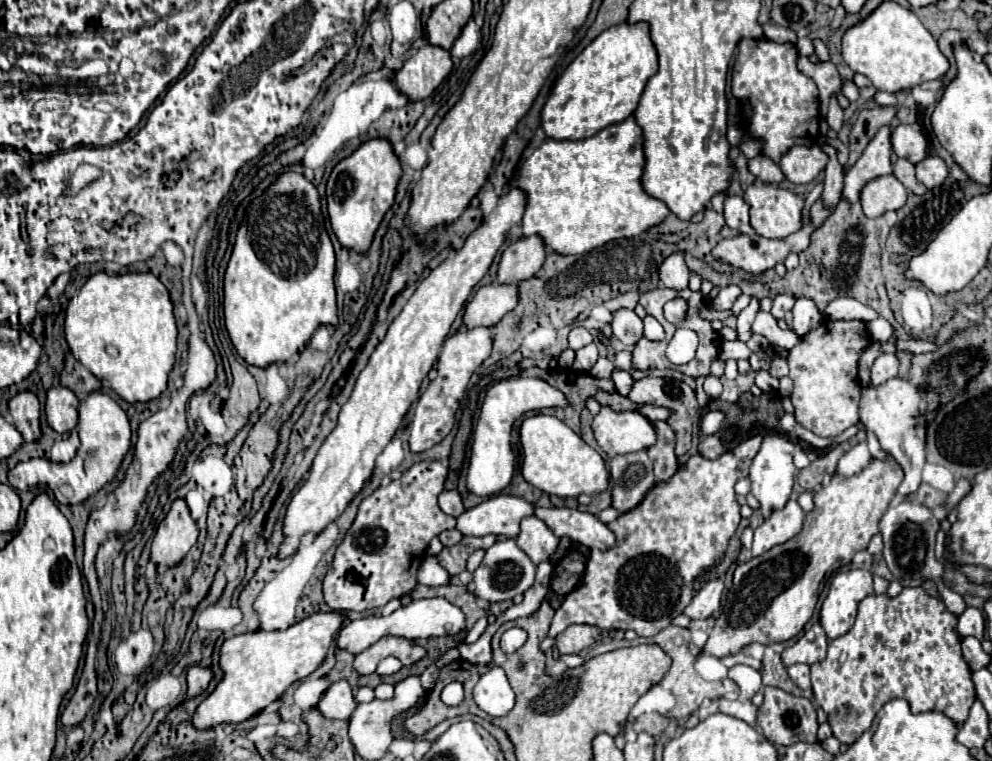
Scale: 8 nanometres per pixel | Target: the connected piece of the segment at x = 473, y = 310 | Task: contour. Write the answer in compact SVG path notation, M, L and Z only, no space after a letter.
M484 284L466 306L464 326L494 326L518 304L518 284Z

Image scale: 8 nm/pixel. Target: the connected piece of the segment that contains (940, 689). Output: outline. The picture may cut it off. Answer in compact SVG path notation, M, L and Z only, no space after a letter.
M904 588L896 598L866 596L858 604L854 626L844 636L830 640L826 660L812 666L812 692L828 716L834 736L842 744L854 744L870 728L880 708L894 698L908 700L914 714L938 710L964 724L976 690L962 658L956 622L958 616L922 588Z

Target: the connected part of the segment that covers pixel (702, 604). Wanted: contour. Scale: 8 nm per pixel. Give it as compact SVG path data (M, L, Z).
M710 580L710 582L706 582L702 586L702 590L696 592L692 602L684 610L684 614L690 616L692 620L696 620L696 618L710 618L720 608L722 590L724 590L724 582L722 580Z

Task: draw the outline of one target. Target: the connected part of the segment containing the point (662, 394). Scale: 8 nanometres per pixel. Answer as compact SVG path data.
M642 378L636 380L630 396L636 404L666 406L672 410L668 424L676 432L676 456L684 456L692 446L692 426L698 414L696 394L684 382L672 378Z

